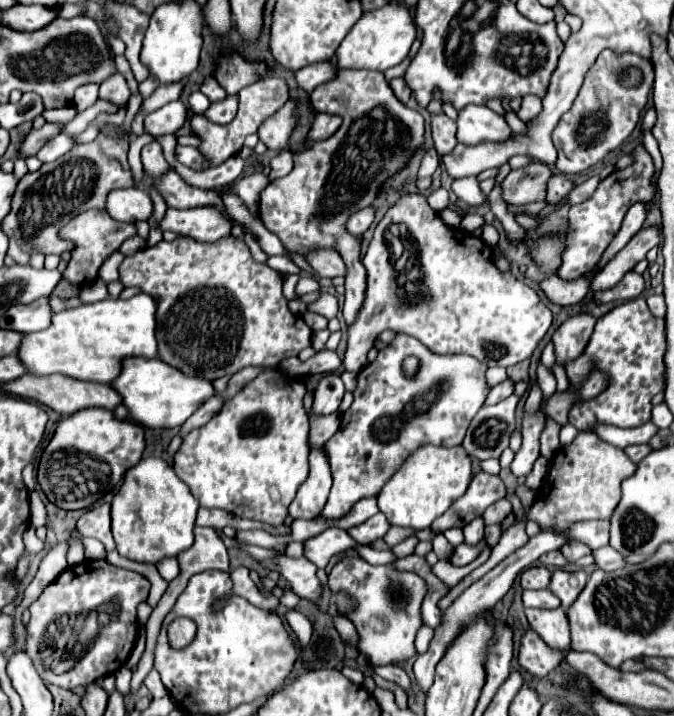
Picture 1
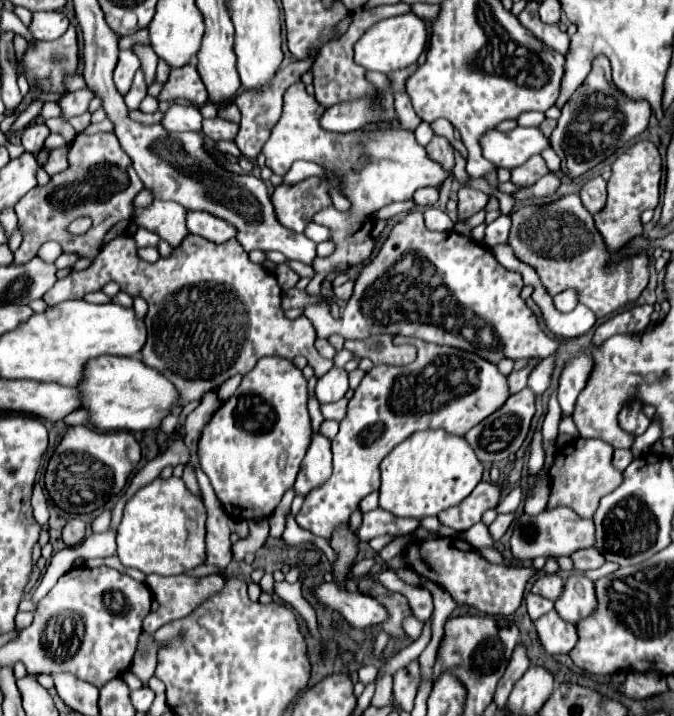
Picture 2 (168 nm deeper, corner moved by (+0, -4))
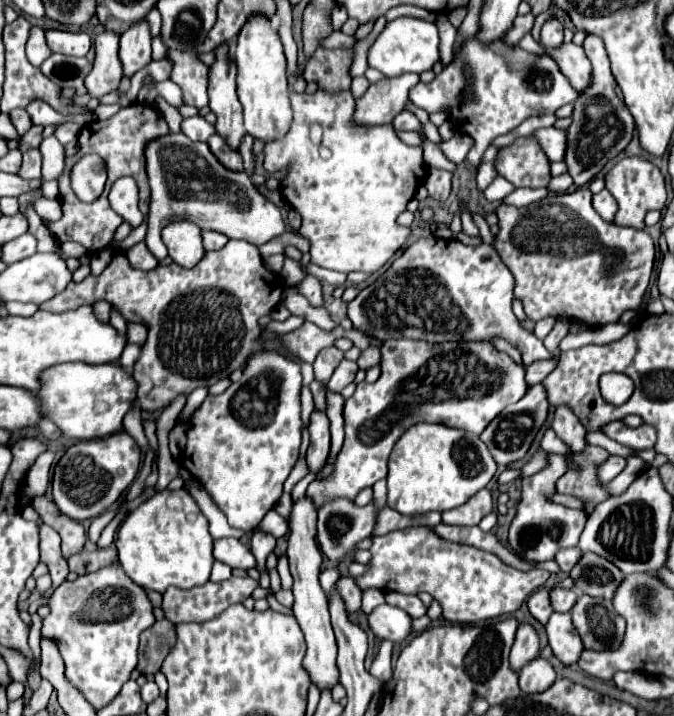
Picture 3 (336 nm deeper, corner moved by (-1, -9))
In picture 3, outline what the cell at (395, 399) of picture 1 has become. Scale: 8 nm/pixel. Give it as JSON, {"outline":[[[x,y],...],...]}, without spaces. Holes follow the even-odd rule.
{"outline":[[[387,339],[381,353],[381,377],[375,383],[359,383],[355,393],[345,401],[345,443],[333,461],[331,475],[325,479],[315,479],[309,485],[309,497],[317,509],[321,509],[327,501],[341,497],[353,501],[365,487],[373,487],[377,481],[385,479],[389,453],[411,425],[429,419],[429,423],[441,423],[479,435],[507,405],[517,403],[527,391],[527,383],[523,379],[525,367],[513,363],[505,353],[497,351],[489,343],[431,345],[427,341],[413,339]]]}

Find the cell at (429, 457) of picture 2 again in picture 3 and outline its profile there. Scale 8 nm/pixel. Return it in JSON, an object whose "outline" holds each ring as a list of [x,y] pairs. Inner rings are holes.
{"outline":[[[419,423],[407,429],[391,451],[387,505],[403,515],[447,511],[467,503],[491,481],[495,471],[497,463],[489,457],[487,445],[479,437],[445,425]]]}

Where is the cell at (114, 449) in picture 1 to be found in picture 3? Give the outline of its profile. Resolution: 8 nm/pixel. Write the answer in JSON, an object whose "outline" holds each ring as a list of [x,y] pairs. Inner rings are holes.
{"outline":[[[121,431],[99,441],[79,441],[71,445],[55,465],[53,499],[59,511],[75,521],[93,519],[113,505],[119,495],[131,485],[139,471],[141,449],[135,439]]]}

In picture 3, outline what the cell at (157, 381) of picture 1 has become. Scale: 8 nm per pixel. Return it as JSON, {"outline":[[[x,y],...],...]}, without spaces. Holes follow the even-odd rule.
{"outline":[[[63,363],[43,373],[43,389],[37,395],[41,397],[47,419],[59,425],[63,437],[101,439],[123,431],[123,417],[137,403],[137,381],[131,371],[117,363]]]}

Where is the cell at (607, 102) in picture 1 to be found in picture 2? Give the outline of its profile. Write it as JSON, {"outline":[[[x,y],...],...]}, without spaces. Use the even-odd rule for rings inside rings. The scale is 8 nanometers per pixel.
{"outline":[[[596,56],[592,60],[592,70],[580,88],[570,96],[558,118],[558,126],[550,136],[554,152],[562,160],[562,172],[570,178],[578,178],[596,164],[600,164],[612,152],[624,148],[640,132],[646,130],[650,120],[650,106],[646,102],[634,102],[626,98],[624,92],[614,88],[610,76],[610,62],[606,56]]]}

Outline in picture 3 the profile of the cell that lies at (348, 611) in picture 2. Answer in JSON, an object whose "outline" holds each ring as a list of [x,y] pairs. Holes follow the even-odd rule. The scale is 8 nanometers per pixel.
{"outline":[[[387,603],[373,609],[371,615],[367,617],[367,623],[375,637],[387,639],[393,643],[403,641],[411,633],[411,617]]]}

